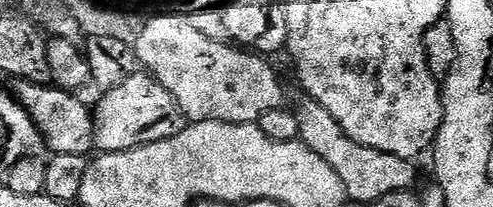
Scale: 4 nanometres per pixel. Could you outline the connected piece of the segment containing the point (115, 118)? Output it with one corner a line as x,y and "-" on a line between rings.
129,73
114,87
105,89
100,103
94,106
93,136
95,149
105,154
132,150
151,142
160,142
184,129
186,119
178,108
174,96
162,88
148,74

